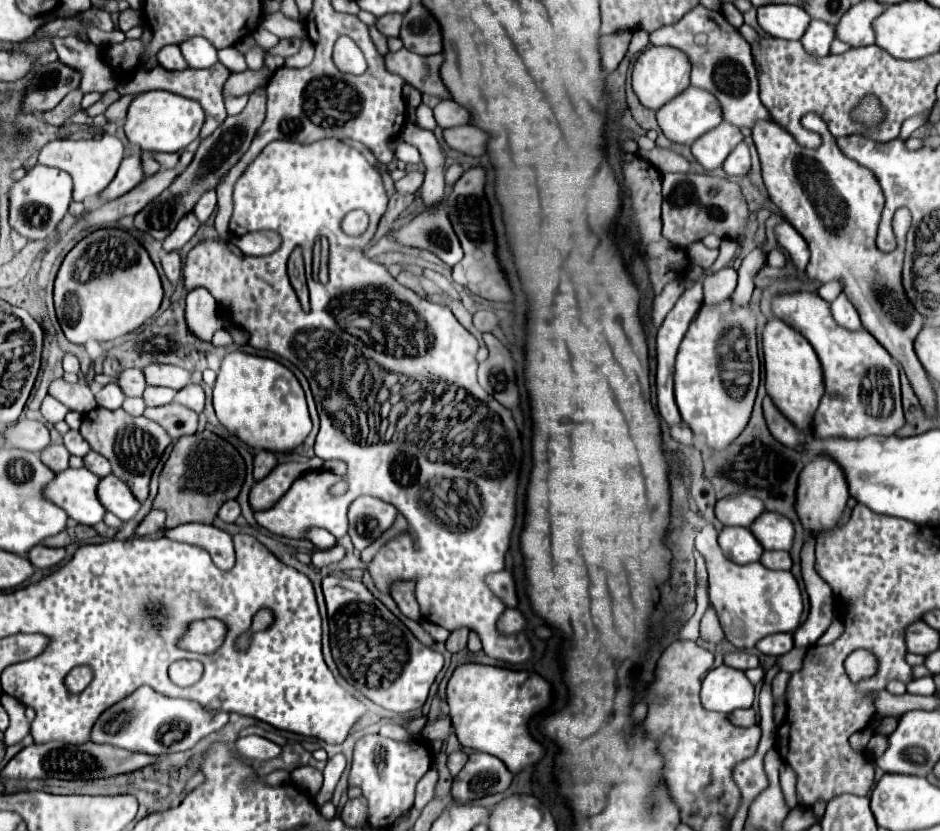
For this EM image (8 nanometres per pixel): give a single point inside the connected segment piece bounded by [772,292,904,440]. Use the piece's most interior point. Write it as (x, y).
(846, 357)

